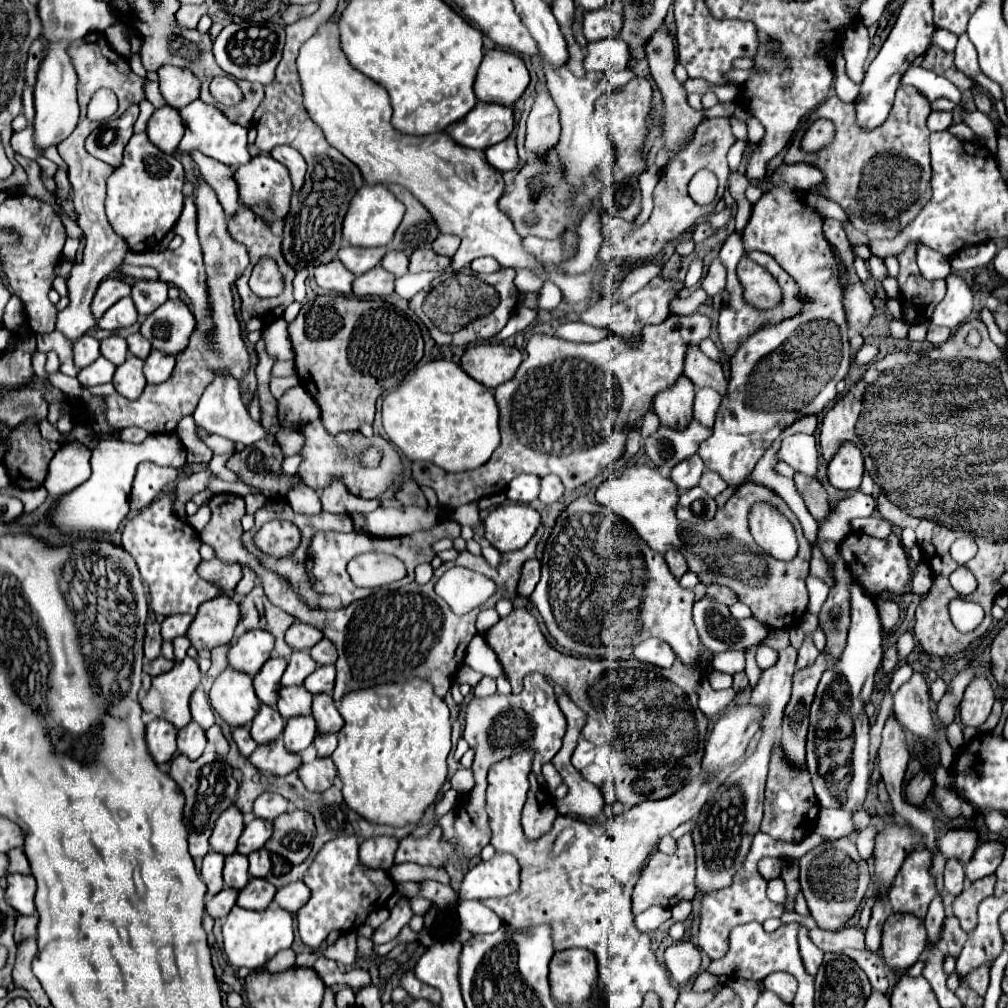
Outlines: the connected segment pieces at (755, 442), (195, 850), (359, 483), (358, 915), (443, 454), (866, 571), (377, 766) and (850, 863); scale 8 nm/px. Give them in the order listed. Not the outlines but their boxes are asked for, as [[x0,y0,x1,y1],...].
[[698,162,852,488],[170,748,238,864],[298,418,402,498],[296,836,396,948],[382,360,500,472],[840,534,932,598],[332,680,450,826],[798,838,870,930]]

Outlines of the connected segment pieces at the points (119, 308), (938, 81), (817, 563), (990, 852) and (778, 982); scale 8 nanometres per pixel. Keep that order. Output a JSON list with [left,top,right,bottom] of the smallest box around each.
[[98,298,138,330],[902,66,960,102],[810,542,834,586],[966,842,1004,882],[764,972,796,1002]]

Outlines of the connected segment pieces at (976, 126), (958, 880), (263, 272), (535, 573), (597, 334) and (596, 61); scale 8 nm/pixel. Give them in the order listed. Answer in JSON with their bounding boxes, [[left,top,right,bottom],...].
[[964,110,998,158],[944,860,966,896],[248,258,282,298],[518,558,540,596],[554,322,608,342],[584,38,630,72]]

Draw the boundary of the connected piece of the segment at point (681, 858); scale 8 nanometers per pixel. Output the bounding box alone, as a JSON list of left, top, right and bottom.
[632,834,696,916]

